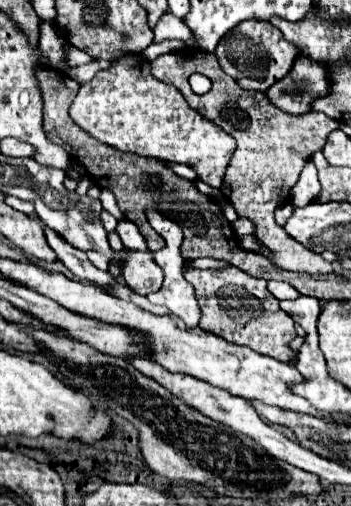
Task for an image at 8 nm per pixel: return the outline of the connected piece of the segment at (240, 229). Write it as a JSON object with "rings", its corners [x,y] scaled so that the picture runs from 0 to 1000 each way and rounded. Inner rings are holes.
{"rings":[[[678,429],[670,439],[655,441],[658,451],[664,451],[664,458],[681,470],[692,470],[692,466],[715,466],[721,462],[721,455],[715,455],[715,443],[698,435],[698,431]]]}

